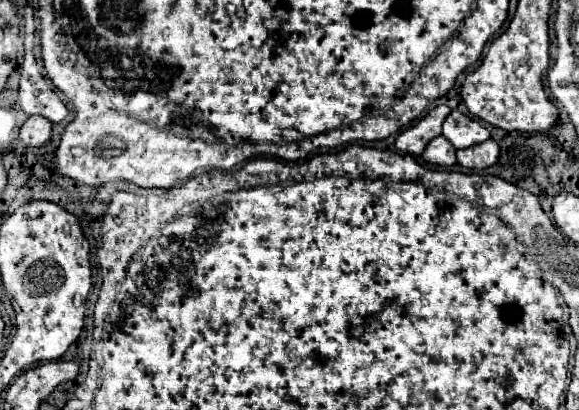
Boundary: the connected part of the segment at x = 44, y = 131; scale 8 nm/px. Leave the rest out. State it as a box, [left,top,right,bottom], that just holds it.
[20,117,52,147]

